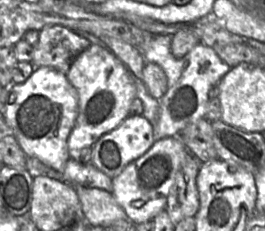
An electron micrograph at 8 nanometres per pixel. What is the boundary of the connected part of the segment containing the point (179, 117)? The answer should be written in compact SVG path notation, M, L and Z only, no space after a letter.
M145 33L142 49L139 49L146 62L158 64L168 79L167 91L158 100L159 116L153 126L155 141L168 136L180 136L190 123L205 118L209 103L209 90L217 85L231 67L225 63L210 46L200 42L184 57L176 58L171 52L172 36L168 34Z

